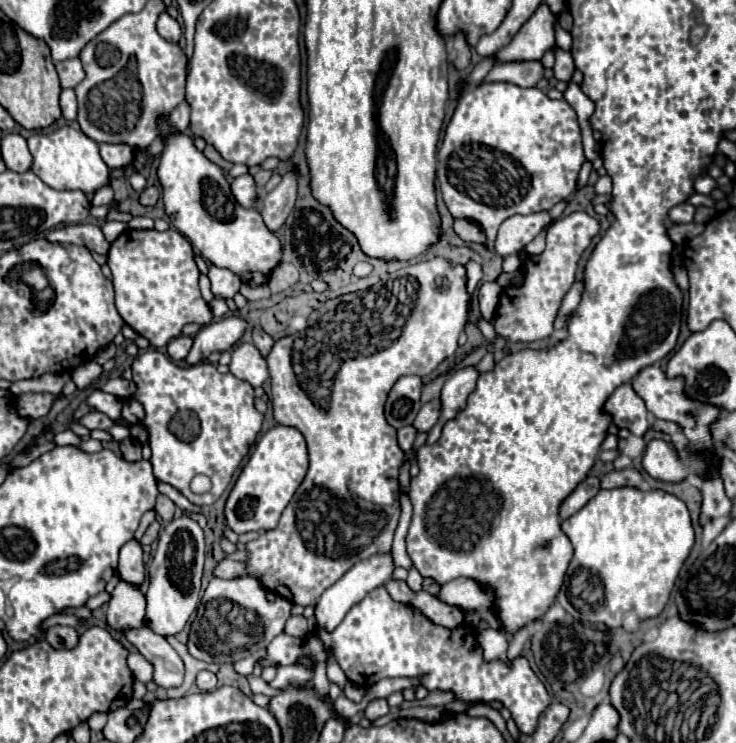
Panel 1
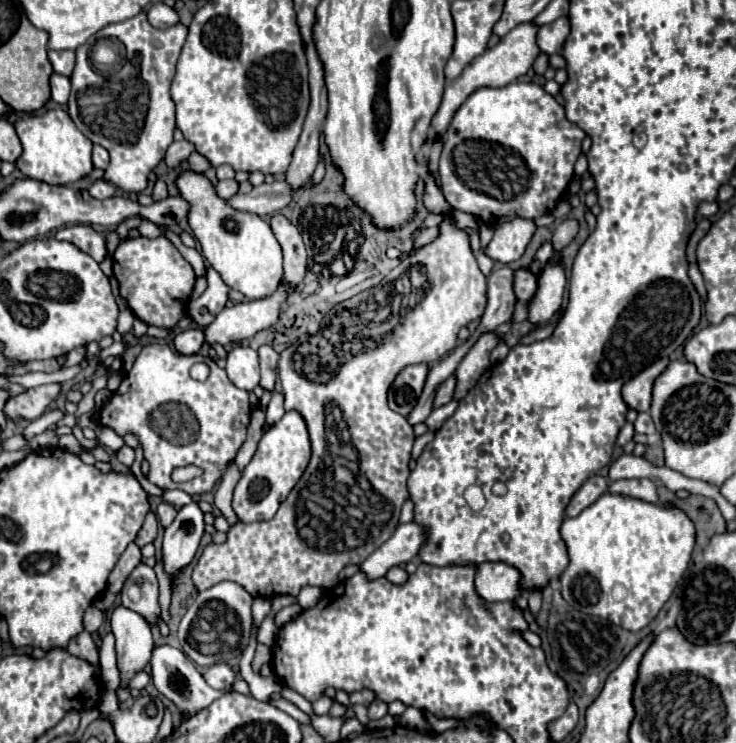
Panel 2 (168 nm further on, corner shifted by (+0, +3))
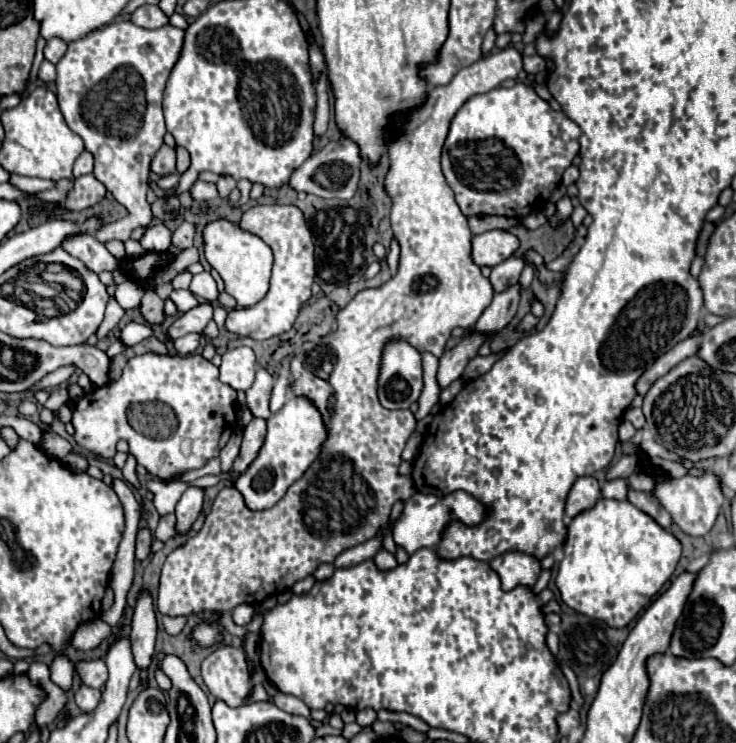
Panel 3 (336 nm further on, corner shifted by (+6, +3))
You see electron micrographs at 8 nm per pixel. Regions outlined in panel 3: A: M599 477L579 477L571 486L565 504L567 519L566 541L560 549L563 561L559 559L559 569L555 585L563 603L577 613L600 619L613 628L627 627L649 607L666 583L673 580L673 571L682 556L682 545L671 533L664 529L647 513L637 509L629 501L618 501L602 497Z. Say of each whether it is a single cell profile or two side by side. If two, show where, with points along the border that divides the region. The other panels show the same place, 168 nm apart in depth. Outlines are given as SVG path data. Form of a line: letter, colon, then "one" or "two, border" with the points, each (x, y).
A: two, border (601, 497), (591, 506), (581, 510), (568, 520)

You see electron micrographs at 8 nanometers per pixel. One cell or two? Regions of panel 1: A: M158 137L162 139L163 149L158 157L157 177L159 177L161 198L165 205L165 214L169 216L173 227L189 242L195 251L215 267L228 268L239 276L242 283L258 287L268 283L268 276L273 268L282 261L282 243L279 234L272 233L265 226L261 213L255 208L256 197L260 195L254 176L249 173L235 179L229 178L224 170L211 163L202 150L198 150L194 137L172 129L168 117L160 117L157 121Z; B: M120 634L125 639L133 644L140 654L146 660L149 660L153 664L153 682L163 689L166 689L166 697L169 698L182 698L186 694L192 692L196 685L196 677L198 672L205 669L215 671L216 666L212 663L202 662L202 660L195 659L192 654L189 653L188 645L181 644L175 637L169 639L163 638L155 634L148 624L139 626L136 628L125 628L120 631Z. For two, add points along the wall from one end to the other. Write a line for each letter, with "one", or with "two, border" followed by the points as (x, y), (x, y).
A: two, border (231, 180), (229, 183), (231, 195), (245, 208), (254, 208)
B: two, border (168, 639), (168, 643), (177, 652), (182, 661), (183, 679), (177, 686), (166, 689)

